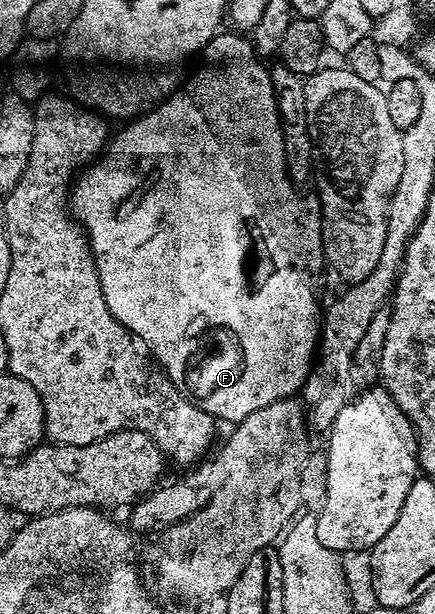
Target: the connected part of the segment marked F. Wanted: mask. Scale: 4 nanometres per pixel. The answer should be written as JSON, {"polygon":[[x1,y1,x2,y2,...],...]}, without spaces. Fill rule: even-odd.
{"polygon":[[217,33,217,35,209,41,208,46,204,48,202,52,204,64,193,73,192,80,190,80,188,84,185,82,179,90,167,96,155,109,133,118,136,120,134,120,129,127,122,128,117,135,115,132,115,134,111,136,110,142,107,144,103,154,91,165,83,168,83,170,79,172,78,178,70,187,70,215,82,228,87,238,88,246,92,248,92,257,96,260,96,272,98,273,102,297,113,318,121,323,129,333,135,336,135,338,147,348,151,358,159,364,164,374,168,376,168,380,170,380,190,402,201,407,206,413,210,413,212,418,217,421,223,421,223,419,225,419,228,425,235,425,242,422,250,413,258,413,258,409,262,409,274,401,293,398,293,396,297,394,296,390,307,381,308,370,312,367,312,358,317,358,318,355,318,344,322,334,322,303,320,307,319,301,316,300,316,274,322,269,325,270,326,267,324,246,322,244,322,231,316,228,316,215,310,214,309,210,306,209,305,200,296,196,297,188,294,186,292,180,288,178,288,170,284,167,284,135,280,132,280,115,276,112,276,90,272,88,272,76,269,68,267,66,264,68,263,65,260,64,261,56,258,54,253,44,249,42,243,34,232,34,236,35]]}

